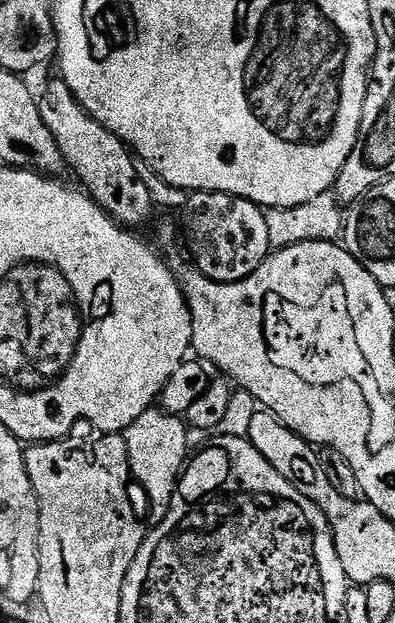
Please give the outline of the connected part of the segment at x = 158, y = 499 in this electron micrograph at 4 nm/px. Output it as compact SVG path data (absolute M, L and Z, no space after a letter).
M155 406L141 414L141 418L137 418L137 422L133 422L121 434L129 454L129 466L134 483L138 487L140 484L151 499L152 521L158 522L165 518L175 489L179 487L184 467L189 459L187 434L189 428L178 415L172 415Z

